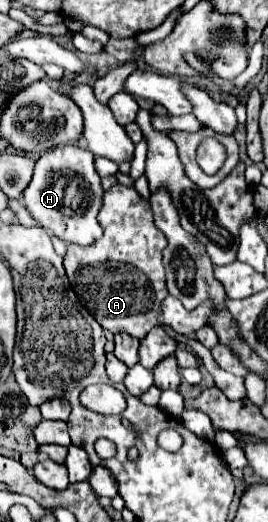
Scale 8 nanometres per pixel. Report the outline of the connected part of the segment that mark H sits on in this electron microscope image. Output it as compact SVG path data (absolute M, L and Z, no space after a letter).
M77 145L53 147L45 151L37 165L31 183L23 191L25 207L31 217L45 229L51 231L53 237L87 247L101 239L101 225L97 213L103 205L103 187L101 177L93 165L93 153L81 149Z

